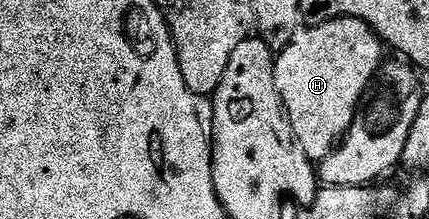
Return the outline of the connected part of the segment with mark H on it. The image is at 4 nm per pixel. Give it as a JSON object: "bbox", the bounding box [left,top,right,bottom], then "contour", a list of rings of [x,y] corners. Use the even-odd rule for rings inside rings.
{"bbox":[274,19,385,158],"contour":[[[335,19],[296,32],[284,51],[276,55],[274,77],[288,113],[292,135],[308,158],[326,158],[354,121],[360,97],[385,62],[385,44],[361,19]]]}

